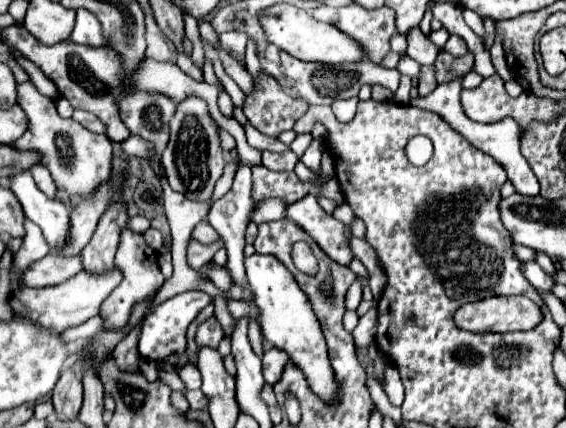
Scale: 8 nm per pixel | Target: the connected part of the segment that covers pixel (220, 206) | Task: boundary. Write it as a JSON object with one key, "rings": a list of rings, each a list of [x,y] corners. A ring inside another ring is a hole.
{"rings":[[[239,166],[231,190],[229,190],[223,198],[219,198],[217,202],[213,203],[207,216],[211,226],[224,241],[224,246],[227,251],[227,266],[225,266],[225,268],[229,270],[231,282],[233,282],[235,286],[247,286],[247,276],[245,276],[245,268],[243,268],[245,232],[247,232],[247,226],[251,224],[253,212],[255,212],[255,208],[257,208],[257,202],[255,202],[253,196],[251,196],[251,182],[253,182],[253,180],[251,180],[251,168]]]}

